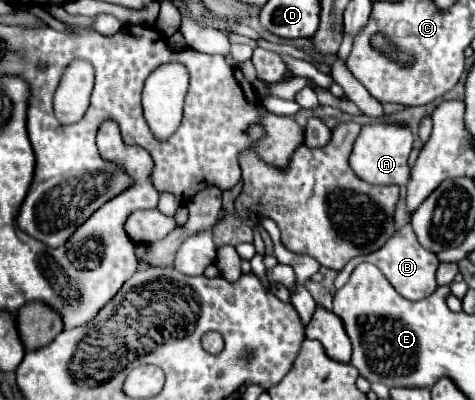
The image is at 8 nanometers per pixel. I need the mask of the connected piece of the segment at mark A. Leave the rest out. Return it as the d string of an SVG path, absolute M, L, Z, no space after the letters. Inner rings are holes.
M365 125L355 141L353 153L349 157L349 165L363 179L365 183L373 185L399 185L403 187L403 181L409 179L409 153L413 147L413 137L407 127L401 125Z

